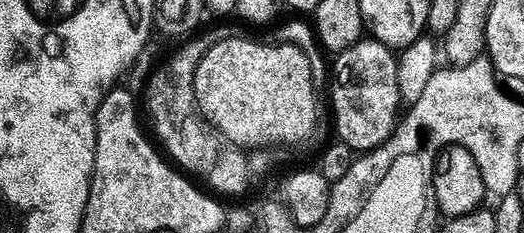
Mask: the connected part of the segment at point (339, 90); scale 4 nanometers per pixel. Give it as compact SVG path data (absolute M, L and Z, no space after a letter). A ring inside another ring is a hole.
M362 37L358 43L351 45L351 49L336 52L334 59L337 60L331 63L331 87L333 83L336 138L352 147L354 152L374 151L397 130L399 112L403 107L394 48L383 45L378 39Z

